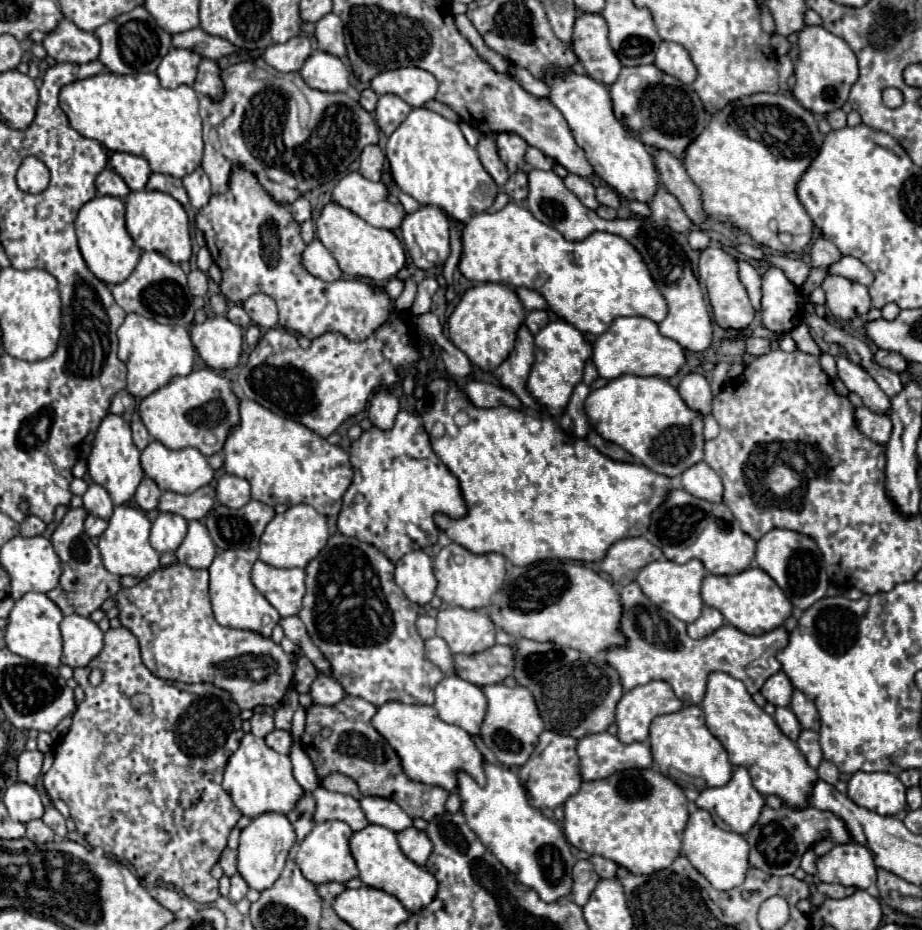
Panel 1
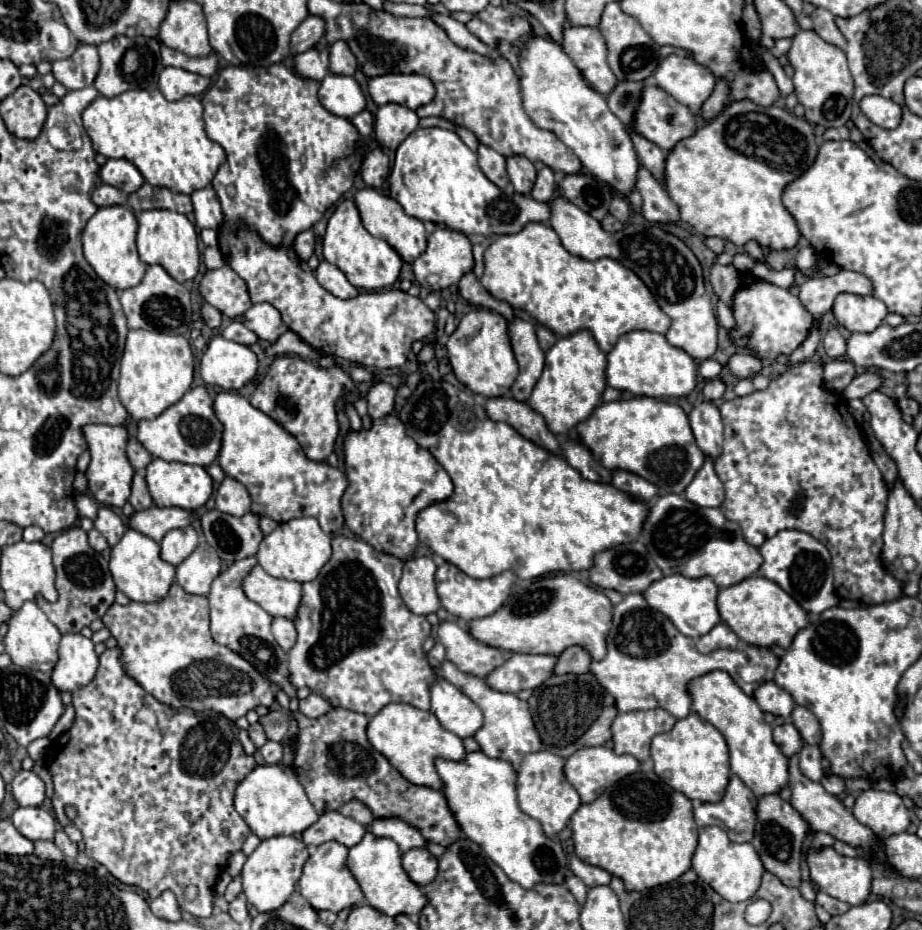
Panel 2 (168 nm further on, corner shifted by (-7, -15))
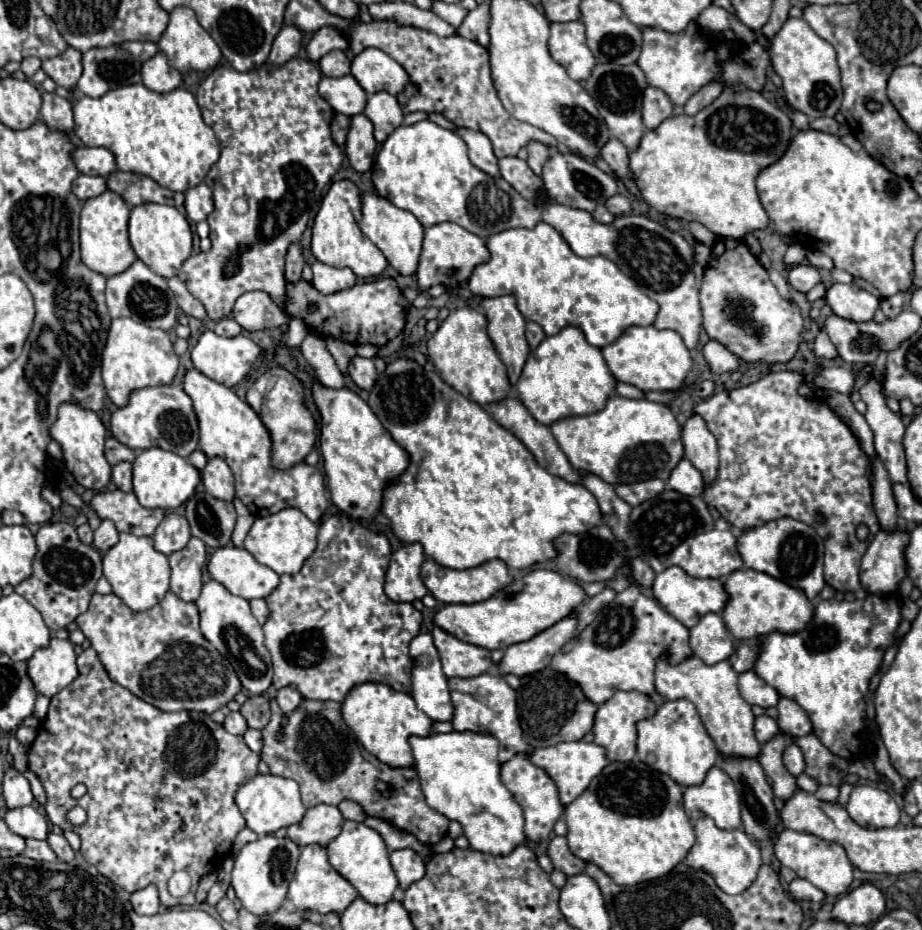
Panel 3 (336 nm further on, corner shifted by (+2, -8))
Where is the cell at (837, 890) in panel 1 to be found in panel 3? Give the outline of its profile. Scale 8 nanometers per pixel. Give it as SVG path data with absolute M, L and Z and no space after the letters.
M797 878L797 880L793 880L791 884L789 884L789 894L797 900L797 902L801 902L801 900L811 900L811 902L825 902L825 892L821 892L817 886L813 886L809 880L801 880L801 878Z

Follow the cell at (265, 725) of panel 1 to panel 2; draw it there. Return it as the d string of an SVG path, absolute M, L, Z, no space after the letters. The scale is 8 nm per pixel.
M252 723L248 727L248 735L250 735L250 741L256 745L256 749L260 749L266 743L266 735L264 735L264 729L260 723Z

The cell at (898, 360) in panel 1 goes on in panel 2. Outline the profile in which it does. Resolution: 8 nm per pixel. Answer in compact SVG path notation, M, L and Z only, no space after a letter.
M860 371L852 383L842 391L842 395L846 399L858 399L858 397L866 397L868 393L880 389L882 385L882 377L876 371Z

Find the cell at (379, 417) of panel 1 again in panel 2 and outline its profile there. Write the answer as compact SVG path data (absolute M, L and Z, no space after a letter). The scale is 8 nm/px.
M378 381L368 389L368 413L372 419L380 419L392 411L394 393L396 389L384 381Z

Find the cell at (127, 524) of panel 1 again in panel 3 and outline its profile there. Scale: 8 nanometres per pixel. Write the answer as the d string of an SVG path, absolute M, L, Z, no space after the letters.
M121 532L119 542L107 550L103 556L103 576L109 580L113 592L131 608L131 610L149 610L163 600L169 590L169 560L165 554L153 548L149 536L135 536Z

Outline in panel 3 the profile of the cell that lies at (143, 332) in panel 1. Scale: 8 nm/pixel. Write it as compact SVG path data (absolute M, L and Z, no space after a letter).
M115 318L109 330L109 338L103 350L103 382L107 396L115 406L129 404L129 392L147 386L171 384L179 370L179 356L165 330L149 328L129 318Z

